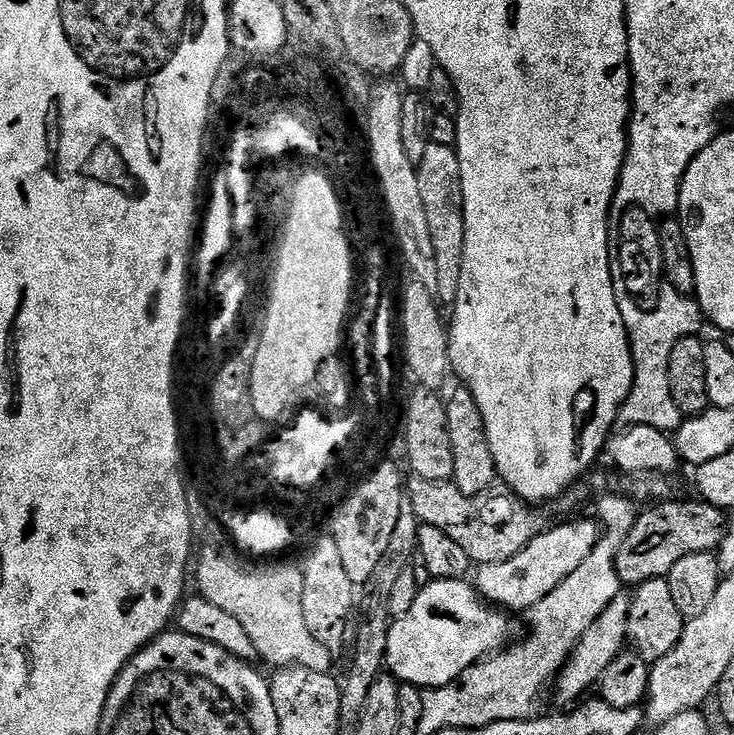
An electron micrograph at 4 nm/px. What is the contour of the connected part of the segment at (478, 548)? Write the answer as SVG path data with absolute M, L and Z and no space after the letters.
M412 476L407 481L406 493L411 497L414 514L423 526L434 526L434 530L442 530L466 550L473 565L501 564L514 558L526 546L539 536L542 531L540 516L531 512L529 505L515 495L467 496L458 490L455 484L435 484L420 476Z

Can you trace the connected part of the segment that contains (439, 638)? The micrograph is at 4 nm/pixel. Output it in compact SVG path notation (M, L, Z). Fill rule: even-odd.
M467 579L432 580L425 583L410 606L410 614L391 621L389 641L386 642L386 668L401 685L412 684L421 690L447 688L463 676L466 669L501 651L509 643L508 620L503 611L489 606Z

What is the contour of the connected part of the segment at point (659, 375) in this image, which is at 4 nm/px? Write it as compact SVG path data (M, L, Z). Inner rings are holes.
M619 279L616 282L616 297L622 310L622 322L626 322L634 358L634 386L620 407L619 423L630 428L654 426L654 430L675 433L682 423L682 417L678 406L674 406L674 394L670 394L670 354L674 354L674 346L678 346L682 338L697 335L701 331L699 328L706 324L706 317L699 310L660 313L656 313L656 310L641 310L626 290L626 282Z

